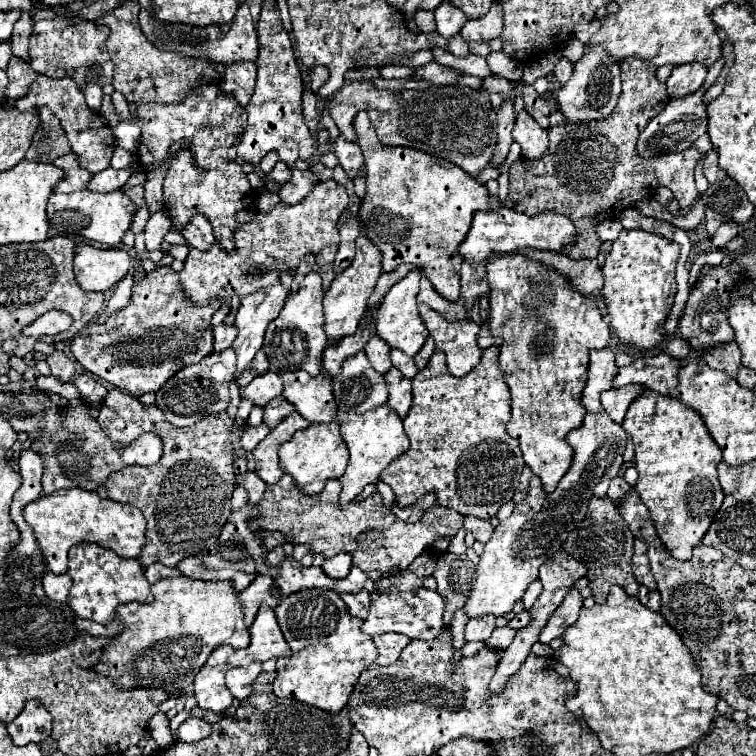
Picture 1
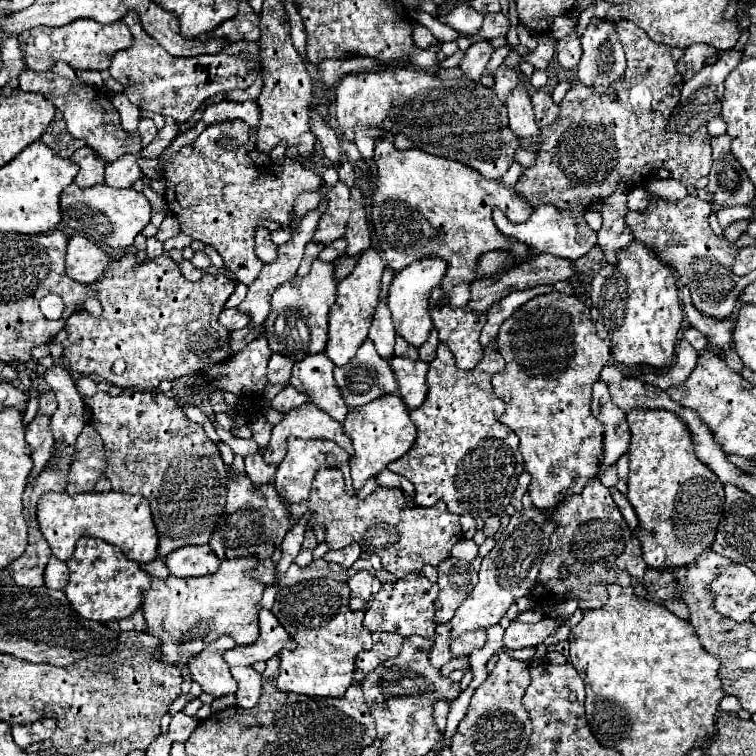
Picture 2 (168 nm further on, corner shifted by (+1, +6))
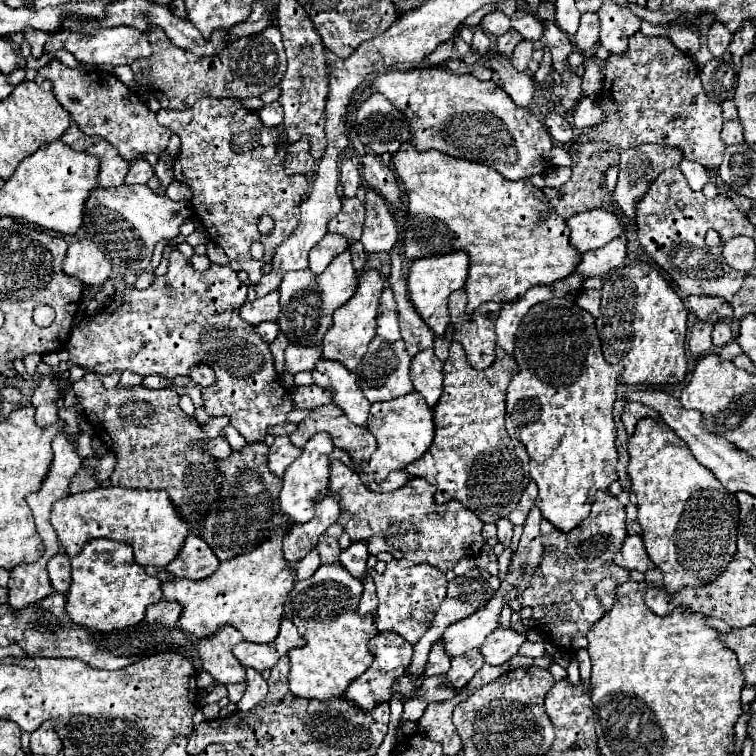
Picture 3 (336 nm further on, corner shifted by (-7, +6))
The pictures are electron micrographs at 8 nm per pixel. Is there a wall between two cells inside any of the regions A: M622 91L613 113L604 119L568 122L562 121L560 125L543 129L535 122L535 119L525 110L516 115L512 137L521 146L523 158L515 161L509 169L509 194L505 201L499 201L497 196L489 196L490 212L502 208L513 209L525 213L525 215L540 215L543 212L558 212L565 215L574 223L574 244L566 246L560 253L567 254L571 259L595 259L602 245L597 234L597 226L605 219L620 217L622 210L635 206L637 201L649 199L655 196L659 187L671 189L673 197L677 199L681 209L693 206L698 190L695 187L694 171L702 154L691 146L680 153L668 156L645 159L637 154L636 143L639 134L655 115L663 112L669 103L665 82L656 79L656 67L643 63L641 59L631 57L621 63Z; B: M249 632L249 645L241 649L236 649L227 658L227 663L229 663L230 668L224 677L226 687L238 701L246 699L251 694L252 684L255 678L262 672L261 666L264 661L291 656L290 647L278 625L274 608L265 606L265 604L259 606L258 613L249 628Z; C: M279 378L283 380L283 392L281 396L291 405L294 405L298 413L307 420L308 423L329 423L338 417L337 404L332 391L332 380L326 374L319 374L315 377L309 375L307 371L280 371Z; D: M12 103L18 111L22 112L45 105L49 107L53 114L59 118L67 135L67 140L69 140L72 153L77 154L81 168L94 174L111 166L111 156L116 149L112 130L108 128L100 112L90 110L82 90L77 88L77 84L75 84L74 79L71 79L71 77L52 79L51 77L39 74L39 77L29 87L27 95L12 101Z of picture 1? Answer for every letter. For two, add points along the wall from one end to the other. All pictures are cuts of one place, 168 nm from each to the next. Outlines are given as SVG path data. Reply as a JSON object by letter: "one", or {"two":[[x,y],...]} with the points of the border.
{"A":{"two":[[546,130],[548,138],[546,151],[537,159],[523,158]]},"B":{"two":[[261,663],[253,661],[245,666],[230,667]]},"C":"one","D":"one"}

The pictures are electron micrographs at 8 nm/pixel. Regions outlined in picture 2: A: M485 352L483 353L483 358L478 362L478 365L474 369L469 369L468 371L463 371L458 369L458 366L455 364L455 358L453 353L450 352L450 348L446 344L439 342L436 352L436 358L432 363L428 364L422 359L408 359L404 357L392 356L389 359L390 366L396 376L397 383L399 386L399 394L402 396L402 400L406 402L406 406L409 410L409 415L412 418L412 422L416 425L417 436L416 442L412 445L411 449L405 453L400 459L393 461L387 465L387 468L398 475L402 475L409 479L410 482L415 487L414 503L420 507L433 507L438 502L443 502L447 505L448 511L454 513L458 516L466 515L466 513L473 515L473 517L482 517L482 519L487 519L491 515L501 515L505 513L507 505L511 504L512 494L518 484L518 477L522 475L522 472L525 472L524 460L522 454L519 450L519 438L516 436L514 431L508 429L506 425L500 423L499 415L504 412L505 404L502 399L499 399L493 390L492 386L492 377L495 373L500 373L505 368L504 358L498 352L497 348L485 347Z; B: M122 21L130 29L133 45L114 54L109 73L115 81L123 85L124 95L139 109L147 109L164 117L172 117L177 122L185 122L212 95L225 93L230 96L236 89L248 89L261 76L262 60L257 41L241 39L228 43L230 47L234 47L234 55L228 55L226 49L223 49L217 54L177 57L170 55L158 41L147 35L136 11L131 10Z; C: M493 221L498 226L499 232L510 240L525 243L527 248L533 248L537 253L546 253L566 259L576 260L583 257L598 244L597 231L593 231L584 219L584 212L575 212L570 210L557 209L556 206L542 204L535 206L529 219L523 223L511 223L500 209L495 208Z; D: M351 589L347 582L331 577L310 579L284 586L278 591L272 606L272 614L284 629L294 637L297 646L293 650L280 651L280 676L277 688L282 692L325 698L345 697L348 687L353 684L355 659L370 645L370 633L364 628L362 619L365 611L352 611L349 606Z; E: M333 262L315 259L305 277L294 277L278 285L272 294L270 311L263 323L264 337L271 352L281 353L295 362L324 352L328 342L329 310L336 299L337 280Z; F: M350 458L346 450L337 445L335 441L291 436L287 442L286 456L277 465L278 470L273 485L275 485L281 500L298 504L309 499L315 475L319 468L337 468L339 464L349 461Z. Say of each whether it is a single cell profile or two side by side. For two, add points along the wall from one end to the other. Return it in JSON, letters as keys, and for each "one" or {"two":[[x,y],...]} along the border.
{"A":{"two":[[429,364],[426,374],[427,393],[425,398],[418,406],[409,410]]},"B":"one","C":"one","D":"one","E":"one","F":"one"}

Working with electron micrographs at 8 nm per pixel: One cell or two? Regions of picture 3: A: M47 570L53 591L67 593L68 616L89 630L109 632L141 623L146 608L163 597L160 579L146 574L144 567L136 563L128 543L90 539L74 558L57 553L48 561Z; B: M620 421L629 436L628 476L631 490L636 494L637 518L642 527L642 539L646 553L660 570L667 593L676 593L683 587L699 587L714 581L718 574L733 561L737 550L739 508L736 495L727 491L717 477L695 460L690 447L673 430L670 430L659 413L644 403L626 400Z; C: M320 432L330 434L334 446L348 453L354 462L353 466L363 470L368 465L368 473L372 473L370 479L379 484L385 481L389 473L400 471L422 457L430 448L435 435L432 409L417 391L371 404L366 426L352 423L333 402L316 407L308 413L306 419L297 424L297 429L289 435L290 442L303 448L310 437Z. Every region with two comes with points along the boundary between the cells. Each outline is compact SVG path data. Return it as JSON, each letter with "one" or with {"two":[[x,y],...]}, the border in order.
{"A":{"two":[[71,558],[71,581],[67,592]]},"B":{"two":[[659,417],[643,416],[635,424],[631,436]]},"C":{"two":[[366,426],[367,430],[374,437],[375,444],[375,448],[367,462],[368,464]]}}

